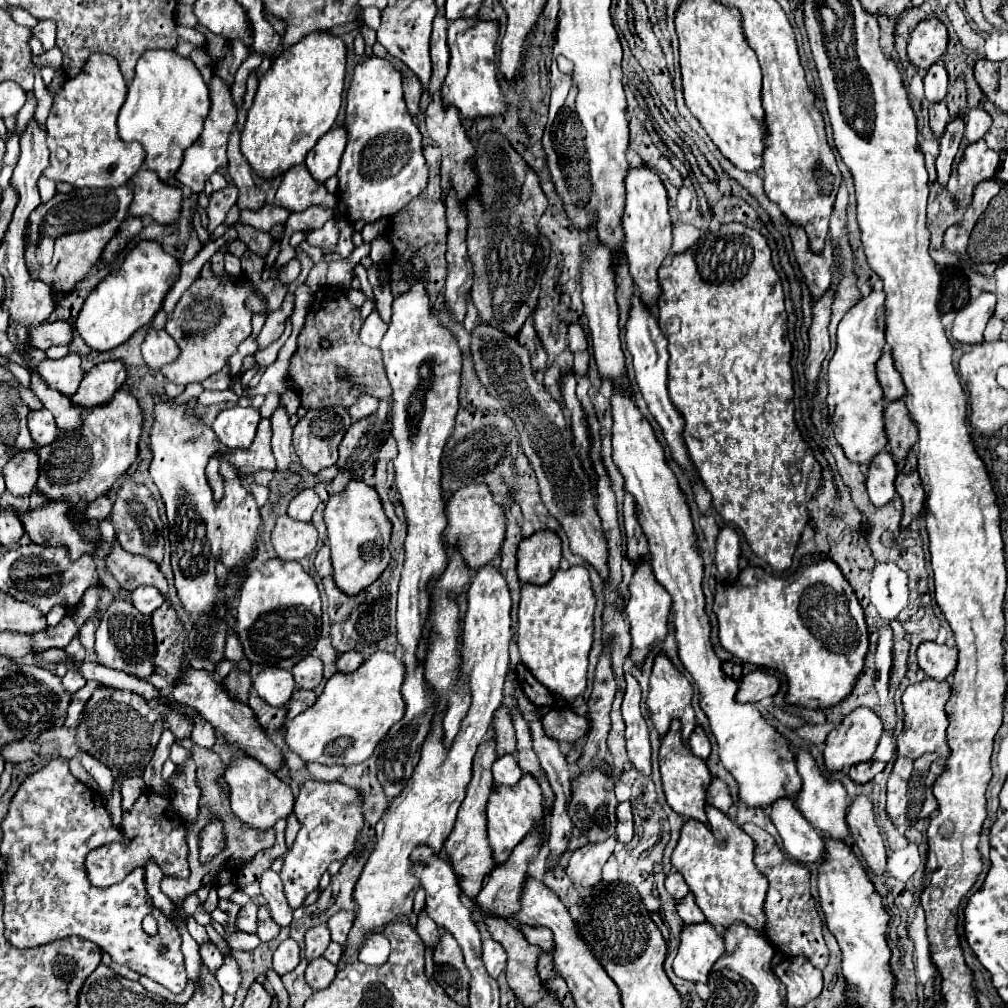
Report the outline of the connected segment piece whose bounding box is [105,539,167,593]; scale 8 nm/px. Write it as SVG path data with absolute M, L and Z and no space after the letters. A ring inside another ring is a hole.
M117 539L111 541L111 553L105 557L109 573L119 581L123 589L137 589L141 585L153 585L167 593L167 581L157 565L141 555L127 553Z

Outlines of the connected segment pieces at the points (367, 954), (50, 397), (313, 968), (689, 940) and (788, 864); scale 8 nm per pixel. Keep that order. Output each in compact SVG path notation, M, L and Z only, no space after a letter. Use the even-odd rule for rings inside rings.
M377 931L377 933L373 933L373 935L365 941L365 945L361 947L361 951L359 951L359 961L361 961L361 963L367 963L367 965L381 965L381 963L385 963L385 959L389 957L389 951L391 951L389 939L387 939L381 931Z
M29 367L29 373L31 373L31 391L41 399L43 407L53 413L53 417L57 421L57 429L59 431L81 429L83 427L81 417L83 417L85 409L81 405L75 405L71 401L71 397L67 397L59 391L53 391L33 367Z
M317 957L307 965L305 971L305 981L309 983L311 989L325 989L329 987L329 983L335 979L335 971L337 967L333 963L329 963L325 957Z
M703 921L683 925L679 951L673 961L673 971L685 981L707 983L709 969L723 955L723 951L723 939L711 923Z
M745 823L743 831L755 841L755 865L765 877L769 879L769 889L765 897L765 937L767 941L777 947L785 957L799 957L805 955L817 969L825 969L829 961L829 951L821 935L821 917L815 907L815 899L811 895L811 885L809 885L809 869L805 865L793 863L783 855L783 851L777 847L775 839L759 829L753 823Z

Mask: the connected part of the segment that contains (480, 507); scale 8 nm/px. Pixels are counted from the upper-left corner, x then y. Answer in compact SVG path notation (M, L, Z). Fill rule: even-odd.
M483 483L467 485L467 487L461 487L459 491L455 491L447 503L445 513L447 513L447 529L445 529L447 545L449 547L457 545L471 569L479 569L481 565L497 561L501 545L505 541L507 519L505 519L503 507L493 501L493 493L487 485L483 485Z

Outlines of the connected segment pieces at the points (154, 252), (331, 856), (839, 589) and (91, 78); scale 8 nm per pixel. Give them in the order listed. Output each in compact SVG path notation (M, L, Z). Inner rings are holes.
M139 241L117 271L111 271L87 297L75 327L83 341L95 351L109 351L125 343L135 331L147 327L161 311L163 301L179 279L179 261L165 253L157 241Z
M307 779L295 797L295 815L301 823L301 829L293 849L285 855L285 863L279 873L285 887L285 897L293 909L301 907L303 899L317 889L321 875L333 861L345 861L355 849L355 839L365 823L363 797L357 787L349 787L341 781Z
M821 553L805 557L801 571L787 579L769 577L767 581L753 581L751 571L743 571L743 577L737 583L719 583L713 611L717 615L719 641L723 649L741 661L785 675L785 703L789 705L805 709L829 709L841 703L853 691L865 665L869 633L863 609L839 567Z
M91 55L85 67L81 69L81 73L69 79L53 99L53 107L47 119L47 145L51 151L51 163L43 171L43 175L55 183L65 181L77 189L125 185L141 169L145 159L141 143L135 141L125 143L117 133L117 113L125 101L125 95L127 95L127 85L117 67L117 59L113 59L111 55Z

